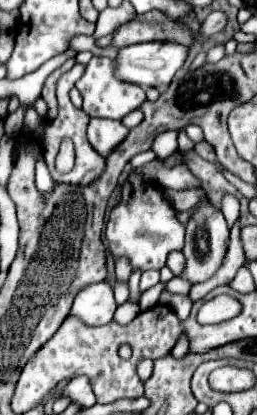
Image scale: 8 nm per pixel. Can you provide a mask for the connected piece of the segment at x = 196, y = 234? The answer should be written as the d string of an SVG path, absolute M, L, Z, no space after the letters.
M202 196L200 202L196 204L194 212L190 214L190 220L186 224L186 246L184 246L184 256L186 256L186 272L182 274L182 278L190 280L190 282L204 282L208 280L222 264L224 256L226 256L226 240L230 236L230 230L226 226L224 216L220 214L220 210L212 204L212 200L208 196Z

